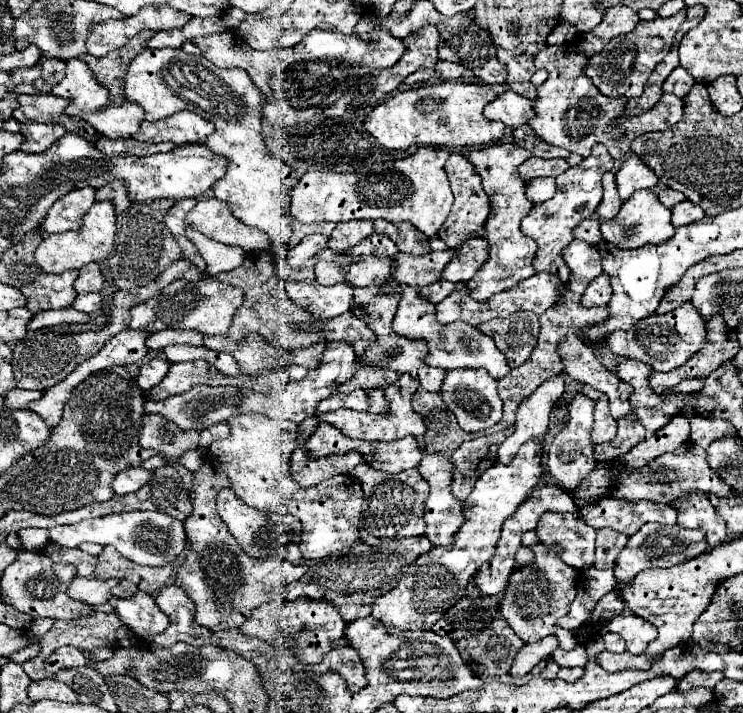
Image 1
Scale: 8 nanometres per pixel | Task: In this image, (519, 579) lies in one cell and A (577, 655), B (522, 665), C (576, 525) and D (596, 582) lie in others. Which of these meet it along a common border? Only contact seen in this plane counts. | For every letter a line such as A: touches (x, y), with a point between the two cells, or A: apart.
A: touches (568, 649)
B: touches (545, 637)
C: touches (559, 555)
D: touches (569, 607)

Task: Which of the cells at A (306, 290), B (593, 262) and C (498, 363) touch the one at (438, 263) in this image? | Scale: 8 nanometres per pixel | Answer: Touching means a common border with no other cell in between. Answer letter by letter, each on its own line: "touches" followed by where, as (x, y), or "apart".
A: apart
B: apart
C: touches (410, 286)

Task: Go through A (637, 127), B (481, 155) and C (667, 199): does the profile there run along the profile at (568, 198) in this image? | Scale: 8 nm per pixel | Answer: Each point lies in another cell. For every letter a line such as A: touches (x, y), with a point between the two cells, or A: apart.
A: touches (606, 149)
B: touches (529, 237)
C: apart

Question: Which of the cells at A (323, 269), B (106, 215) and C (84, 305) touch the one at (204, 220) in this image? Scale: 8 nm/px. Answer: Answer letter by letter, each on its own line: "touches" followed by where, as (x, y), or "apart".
A: apart
B: apart
C: apart

